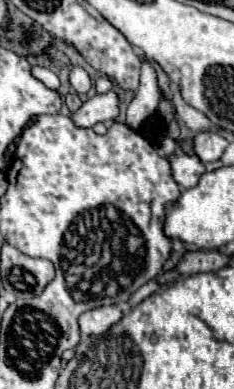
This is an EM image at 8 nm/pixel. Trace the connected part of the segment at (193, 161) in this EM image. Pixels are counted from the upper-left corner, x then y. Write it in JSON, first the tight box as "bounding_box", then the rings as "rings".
{"bounding_box":[167,156,205,190],"rings":[[[169,156],[167,158],[171,162],[171,170],[173,170],[173,178],[175,182],[185,190],[185,188],[193,188],[201,174],[205,173],[205,165],[197,156]]]}

